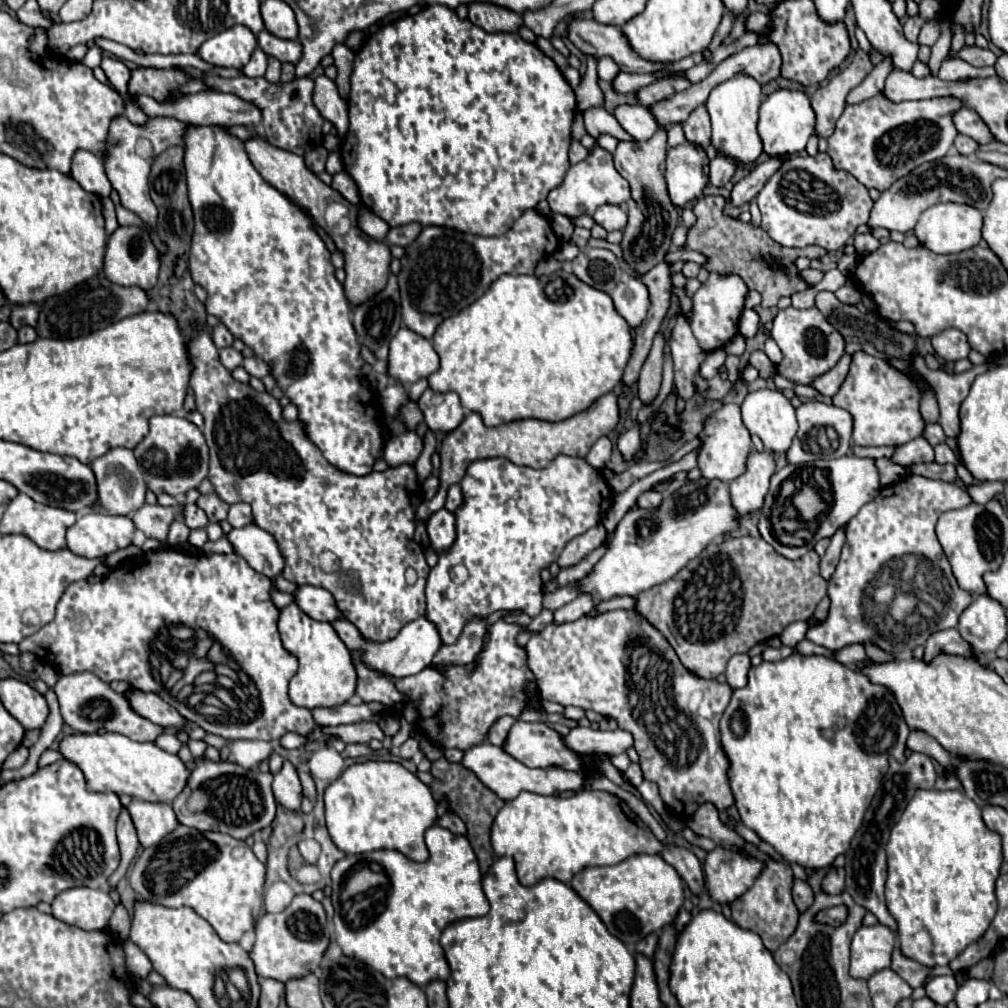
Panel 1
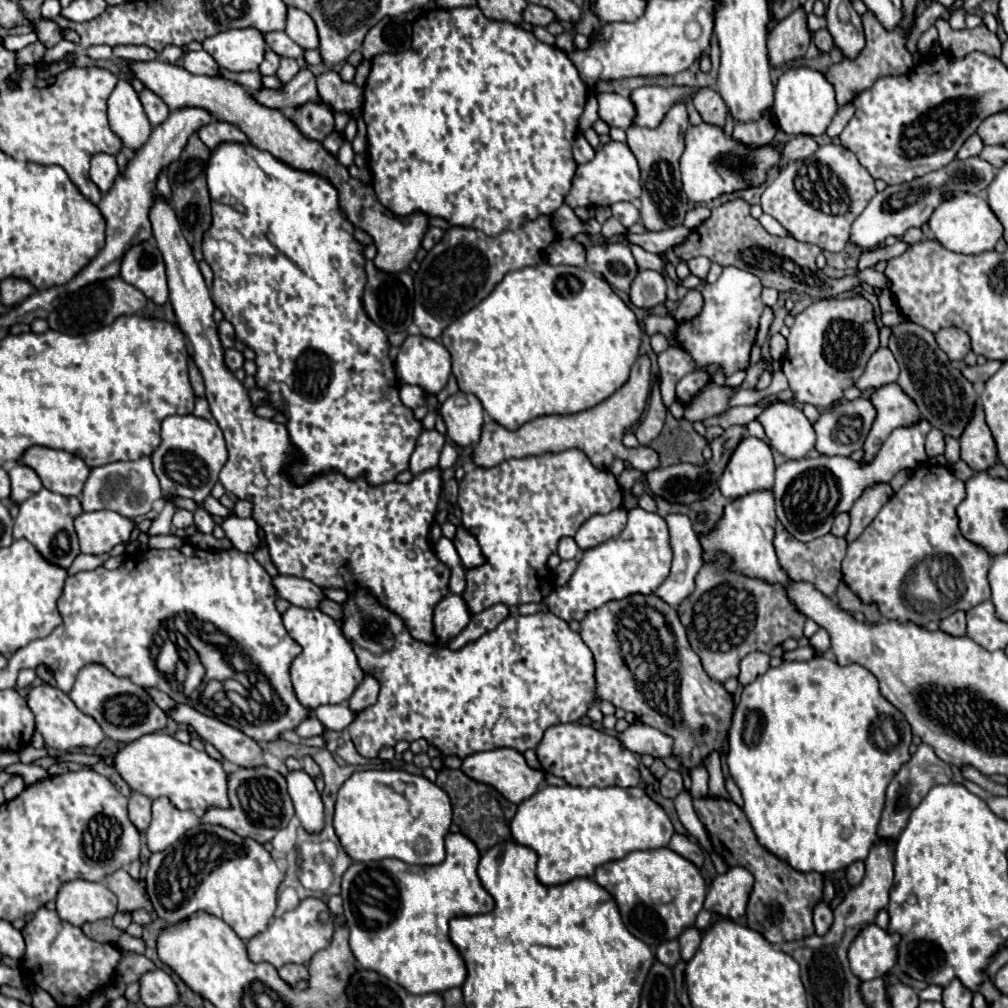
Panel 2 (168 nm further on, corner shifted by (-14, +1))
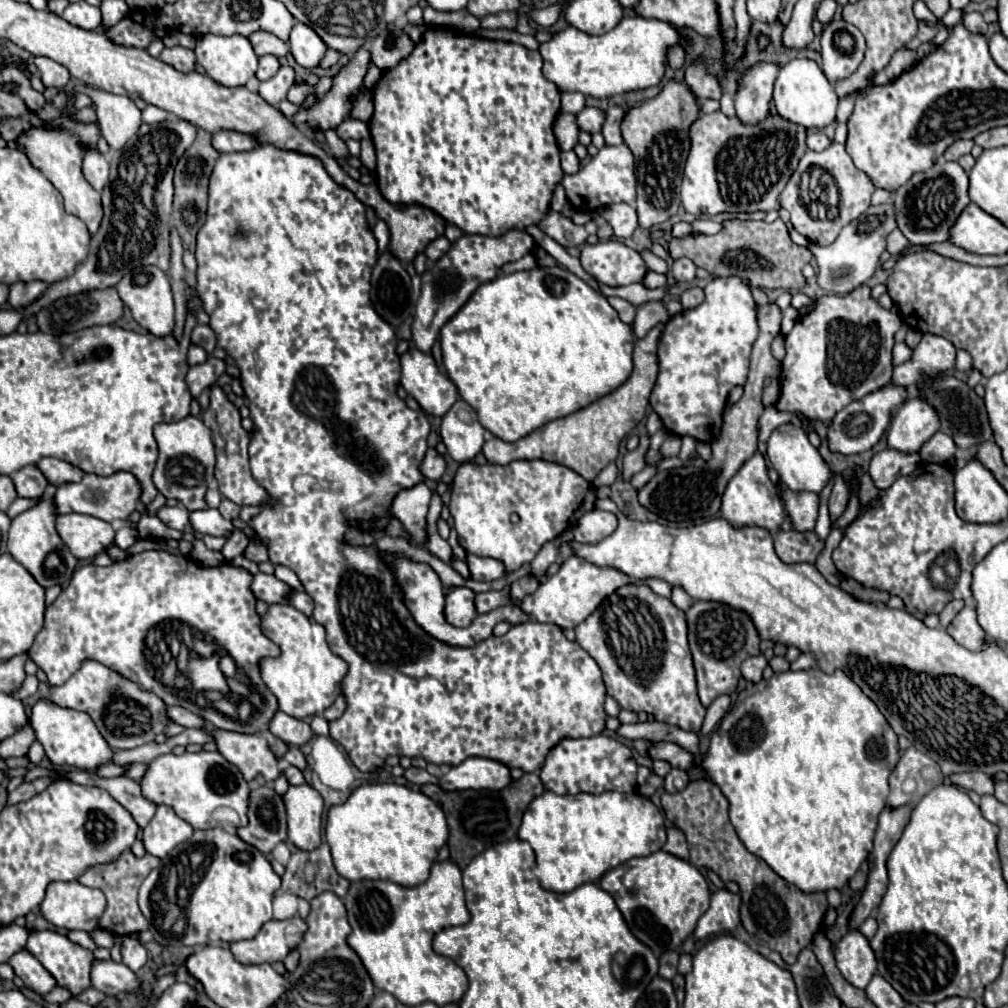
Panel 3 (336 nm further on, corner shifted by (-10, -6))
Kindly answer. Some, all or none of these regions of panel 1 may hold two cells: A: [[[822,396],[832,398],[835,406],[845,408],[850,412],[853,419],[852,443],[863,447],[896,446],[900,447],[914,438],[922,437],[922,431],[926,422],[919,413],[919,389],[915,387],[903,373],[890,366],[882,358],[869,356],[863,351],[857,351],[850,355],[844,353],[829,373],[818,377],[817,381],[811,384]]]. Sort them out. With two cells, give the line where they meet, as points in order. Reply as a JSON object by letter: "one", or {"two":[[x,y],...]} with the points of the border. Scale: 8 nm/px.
{"A":{"two":[[852,355],[848,372],[832,398]]}}

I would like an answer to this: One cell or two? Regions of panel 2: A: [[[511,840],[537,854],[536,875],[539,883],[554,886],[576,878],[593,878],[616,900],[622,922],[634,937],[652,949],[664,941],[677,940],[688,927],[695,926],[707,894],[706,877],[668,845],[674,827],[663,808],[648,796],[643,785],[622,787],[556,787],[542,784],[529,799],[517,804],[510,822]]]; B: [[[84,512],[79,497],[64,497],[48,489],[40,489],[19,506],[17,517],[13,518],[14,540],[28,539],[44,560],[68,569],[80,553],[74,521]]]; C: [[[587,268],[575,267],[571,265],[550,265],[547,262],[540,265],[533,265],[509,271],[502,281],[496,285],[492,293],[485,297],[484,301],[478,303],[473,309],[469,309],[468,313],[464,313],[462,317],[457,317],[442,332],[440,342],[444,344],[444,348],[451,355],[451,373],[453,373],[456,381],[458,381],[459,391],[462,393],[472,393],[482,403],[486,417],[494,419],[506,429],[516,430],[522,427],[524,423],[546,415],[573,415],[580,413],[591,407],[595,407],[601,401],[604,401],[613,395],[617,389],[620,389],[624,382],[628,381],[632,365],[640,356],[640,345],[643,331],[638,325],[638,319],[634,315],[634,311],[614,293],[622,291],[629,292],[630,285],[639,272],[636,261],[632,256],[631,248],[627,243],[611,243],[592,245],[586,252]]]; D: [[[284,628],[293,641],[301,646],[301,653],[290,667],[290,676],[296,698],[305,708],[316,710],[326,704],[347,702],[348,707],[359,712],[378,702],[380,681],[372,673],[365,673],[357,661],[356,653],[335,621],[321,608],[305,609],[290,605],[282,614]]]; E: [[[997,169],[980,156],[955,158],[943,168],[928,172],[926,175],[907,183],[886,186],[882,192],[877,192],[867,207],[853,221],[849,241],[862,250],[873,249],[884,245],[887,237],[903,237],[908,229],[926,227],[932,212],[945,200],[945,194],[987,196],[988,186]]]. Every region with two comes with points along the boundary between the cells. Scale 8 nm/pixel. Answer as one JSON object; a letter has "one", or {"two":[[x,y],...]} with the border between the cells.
{"A":{"two":[[667,847],[632,850],[621,858],[603,862],[595,870],[593,877]]},"B":"one","C":{"two":[[587,268],[601,276],[613,290]]},"D":{"two":[[365,673],[348,698],[348,702]]},"E":"one"}

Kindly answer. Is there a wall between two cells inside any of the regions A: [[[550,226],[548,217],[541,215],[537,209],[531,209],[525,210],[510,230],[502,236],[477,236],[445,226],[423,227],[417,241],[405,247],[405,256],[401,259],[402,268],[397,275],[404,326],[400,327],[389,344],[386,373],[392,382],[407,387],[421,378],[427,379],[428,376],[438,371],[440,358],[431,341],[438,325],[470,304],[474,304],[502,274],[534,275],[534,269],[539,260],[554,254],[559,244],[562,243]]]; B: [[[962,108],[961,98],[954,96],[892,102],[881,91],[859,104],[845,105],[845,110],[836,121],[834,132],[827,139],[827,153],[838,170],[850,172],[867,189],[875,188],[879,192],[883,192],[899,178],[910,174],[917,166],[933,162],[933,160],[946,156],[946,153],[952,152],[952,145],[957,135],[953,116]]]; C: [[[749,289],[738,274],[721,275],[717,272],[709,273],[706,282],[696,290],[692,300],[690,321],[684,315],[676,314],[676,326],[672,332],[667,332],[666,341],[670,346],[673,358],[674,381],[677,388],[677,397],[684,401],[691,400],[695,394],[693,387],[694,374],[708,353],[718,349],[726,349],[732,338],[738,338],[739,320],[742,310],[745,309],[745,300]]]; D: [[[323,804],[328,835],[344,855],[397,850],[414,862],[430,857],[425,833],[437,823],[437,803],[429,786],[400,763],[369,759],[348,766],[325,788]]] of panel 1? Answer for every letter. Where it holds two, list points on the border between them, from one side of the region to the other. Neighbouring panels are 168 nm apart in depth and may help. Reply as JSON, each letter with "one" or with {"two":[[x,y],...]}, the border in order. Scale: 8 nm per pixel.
{"A":{"two":[[404,326],[417,333],[430,340]]},"B":"one","C":{"two":[[689,321],[689,328],[693,337],[707,353]]},"D":"one"}

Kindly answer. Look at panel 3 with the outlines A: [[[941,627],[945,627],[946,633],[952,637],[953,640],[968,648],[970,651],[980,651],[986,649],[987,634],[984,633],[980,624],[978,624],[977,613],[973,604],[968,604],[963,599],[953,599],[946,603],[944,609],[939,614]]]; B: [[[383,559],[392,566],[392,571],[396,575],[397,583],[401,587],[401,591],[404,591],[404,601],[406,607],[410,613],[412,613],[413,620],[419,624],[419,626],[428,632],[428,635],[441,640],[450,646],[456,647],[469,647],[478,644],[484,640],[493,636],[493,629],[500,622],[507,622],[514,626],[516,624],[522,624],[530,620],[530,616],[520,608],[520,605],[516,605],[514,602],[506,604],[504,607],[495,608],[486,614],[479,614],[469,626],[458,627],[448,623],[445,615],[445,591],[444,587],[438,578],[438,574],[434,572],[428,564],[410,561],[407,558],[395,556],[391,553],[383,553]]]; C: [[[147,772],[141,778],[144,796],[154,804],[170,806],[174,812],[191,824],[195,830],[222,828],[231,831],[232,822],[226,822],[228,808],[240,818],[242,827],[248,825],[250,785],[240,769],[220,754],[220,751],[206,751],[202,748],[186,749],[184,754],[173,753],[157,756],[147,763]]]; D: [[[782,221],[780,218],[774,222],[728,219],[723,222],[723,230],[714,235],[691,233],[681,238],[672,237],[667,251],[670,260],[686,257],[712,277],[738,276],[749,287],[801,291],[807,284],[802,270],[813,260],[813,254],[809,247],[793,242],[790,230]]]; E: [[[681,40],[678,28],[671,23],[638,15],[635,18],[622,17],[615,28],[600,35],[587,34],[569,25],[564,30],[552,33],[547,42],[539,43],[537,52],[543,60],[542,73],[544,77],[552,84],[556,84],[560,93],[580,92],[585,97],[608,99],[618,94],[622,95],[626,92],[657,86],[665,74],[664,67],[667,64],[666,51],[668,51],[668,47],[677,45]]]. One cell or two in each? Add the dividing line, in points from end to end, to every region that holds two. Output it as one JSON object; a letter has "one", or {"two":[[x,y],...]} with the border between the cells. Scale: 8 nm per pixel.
{"A":{"two":[[968,604],[956,615],[946,627]]},"B":"one","C":"one","D":"one","E":"one"}

